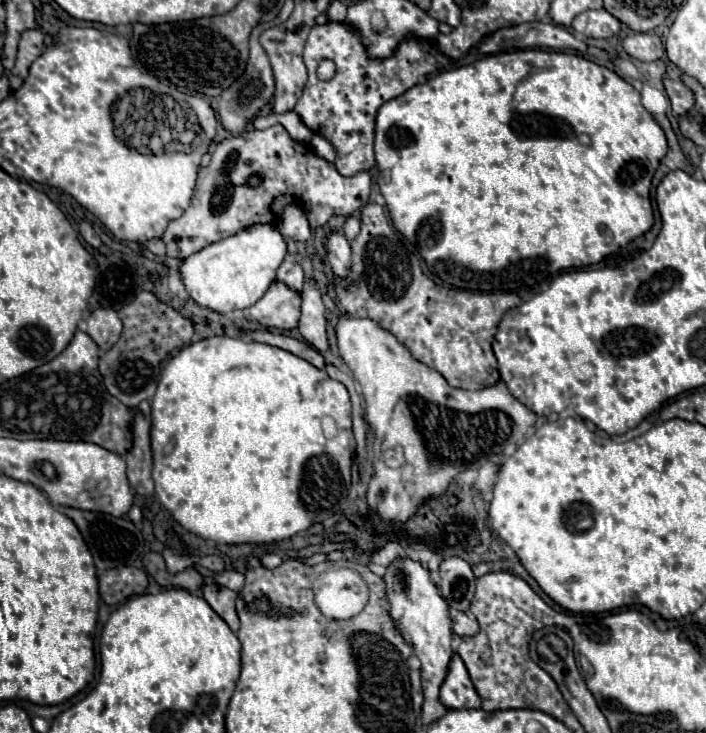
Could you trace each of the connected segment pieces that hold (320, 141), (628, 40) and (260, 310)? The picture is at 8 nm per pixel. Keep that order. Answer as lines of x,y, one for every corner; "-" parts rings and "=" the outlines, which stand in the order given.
313,135
311,145
319,157
323,157
327,161
335,161
335,149
331,147
331,143
327,139
323,139
321,135
=
631,33
623,39
621,45
627,55
639,61
657,61
665,53
663,43
655,35
649,35
649,33
=
275,281
269,291
253,305
243,309
243,315
263,327
295,329
301,315
301,295
287,285

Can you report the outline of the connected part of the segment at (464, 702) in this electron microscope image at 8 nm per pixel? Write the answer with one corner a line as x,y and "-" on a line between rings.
453,653
451,657
449,671
441,685
439,699
447,709
479,709
481,707
481,699
469,679
463,659
457,653

